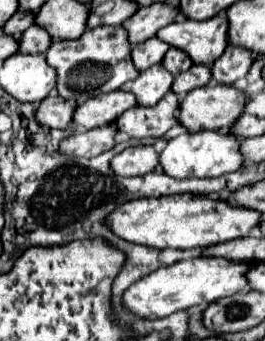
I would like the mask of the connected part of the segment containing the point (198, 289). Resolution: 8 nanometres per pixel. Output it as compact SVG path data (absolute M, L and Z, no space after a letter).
M192 257L178 261L170 267L160 267L148 277L134 283L124 293L124 305L140 317L166 317L176 311L190 309L194 305L210 305L222 297L236 295L248 287L246 271L248 263L234 263L222 257Z

